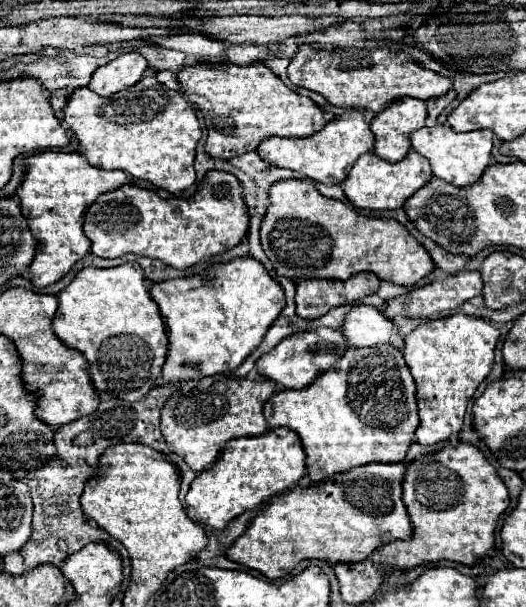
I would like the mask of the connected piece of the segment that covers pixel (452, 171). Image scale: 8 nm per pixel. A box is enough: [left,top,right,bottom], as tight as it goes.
[411,126,493,186]

